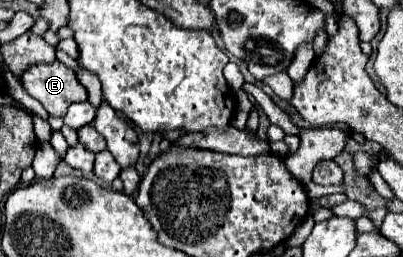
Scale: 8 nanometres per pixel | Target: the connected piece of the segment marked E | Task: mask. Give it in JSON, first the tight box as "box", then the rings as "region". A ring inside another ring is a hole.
{"box":[19,60,87,118],"region":[[[59,60],[51,64],[29,66],[29,70],[25,70],[19,80],[23,88],[35,100],[39,100],[51,116],[63,118],[69,104],[87,100],[87,90],[77,82],[73,70]]]}

